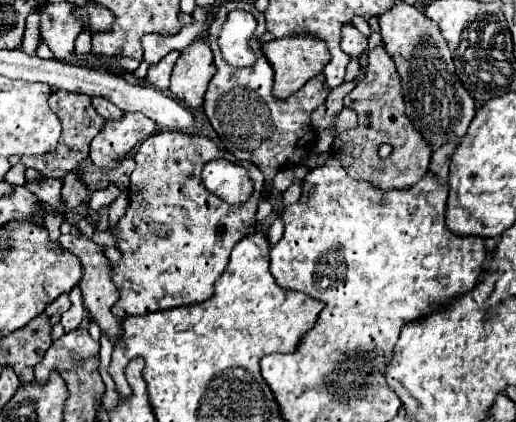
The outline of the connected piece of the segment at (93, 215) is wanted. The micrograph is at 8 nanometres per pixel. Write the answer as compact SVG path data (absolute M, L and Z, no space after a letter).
M110 185L110 187L106 187L104 191L94 191L94 193L90 195L90 201L88 201L88 207L90 207L90 209L88 209L86 219L90 221L92 227L98 225L98 221L100 221L100 211L106 209L106 207L110 207L110 205L116 201L118 195L120 195L120 189L118 189L116 185Z

